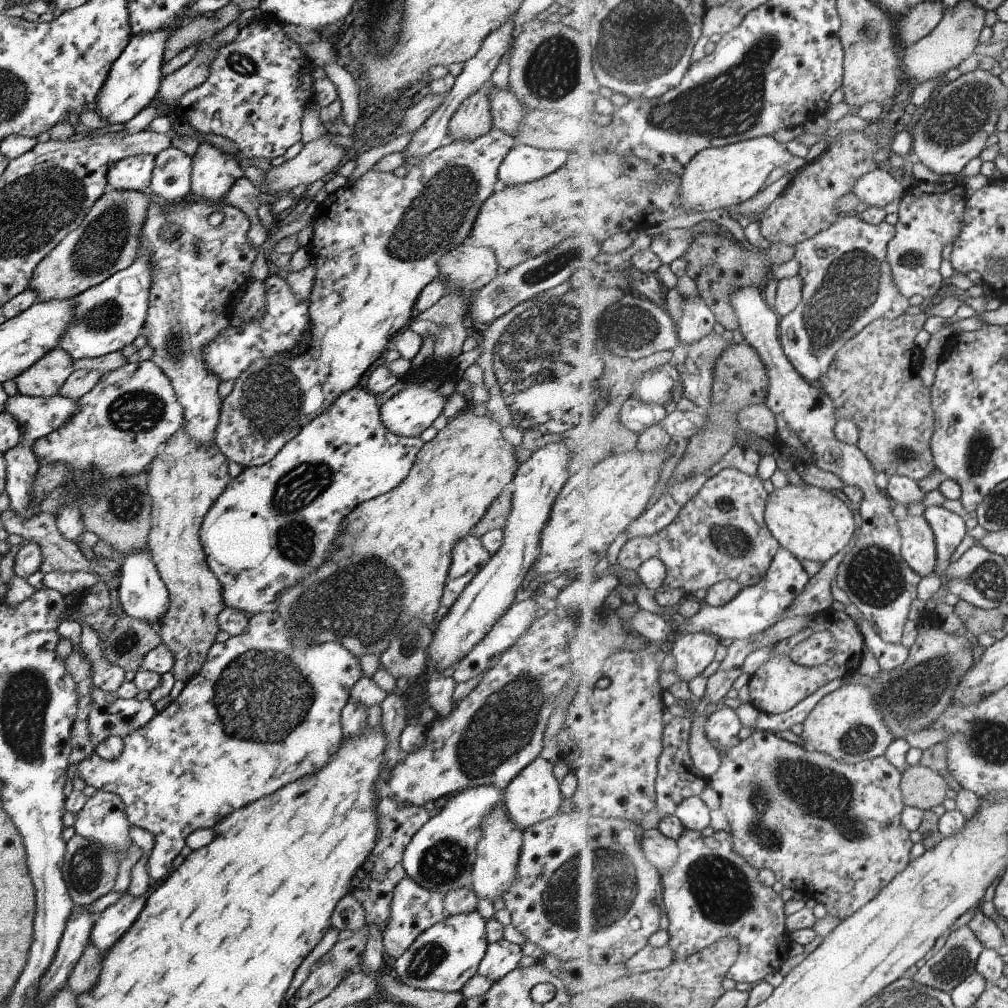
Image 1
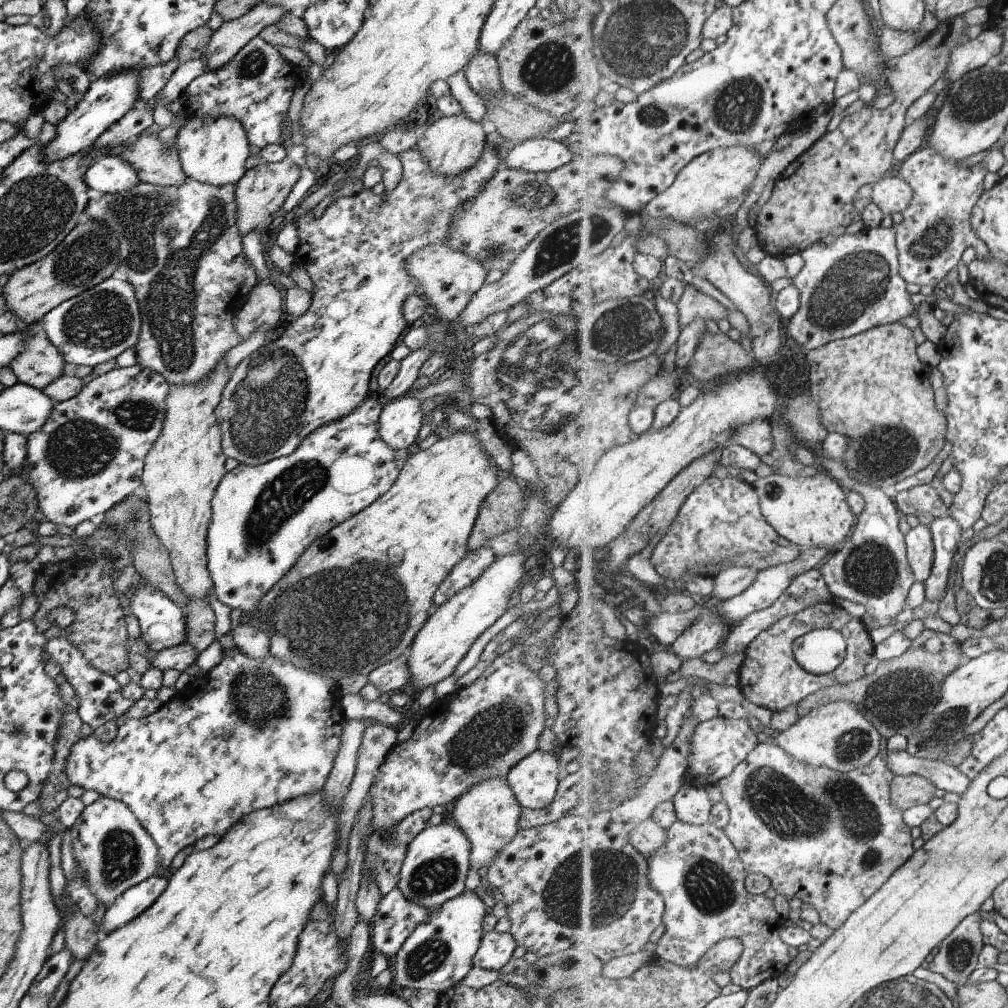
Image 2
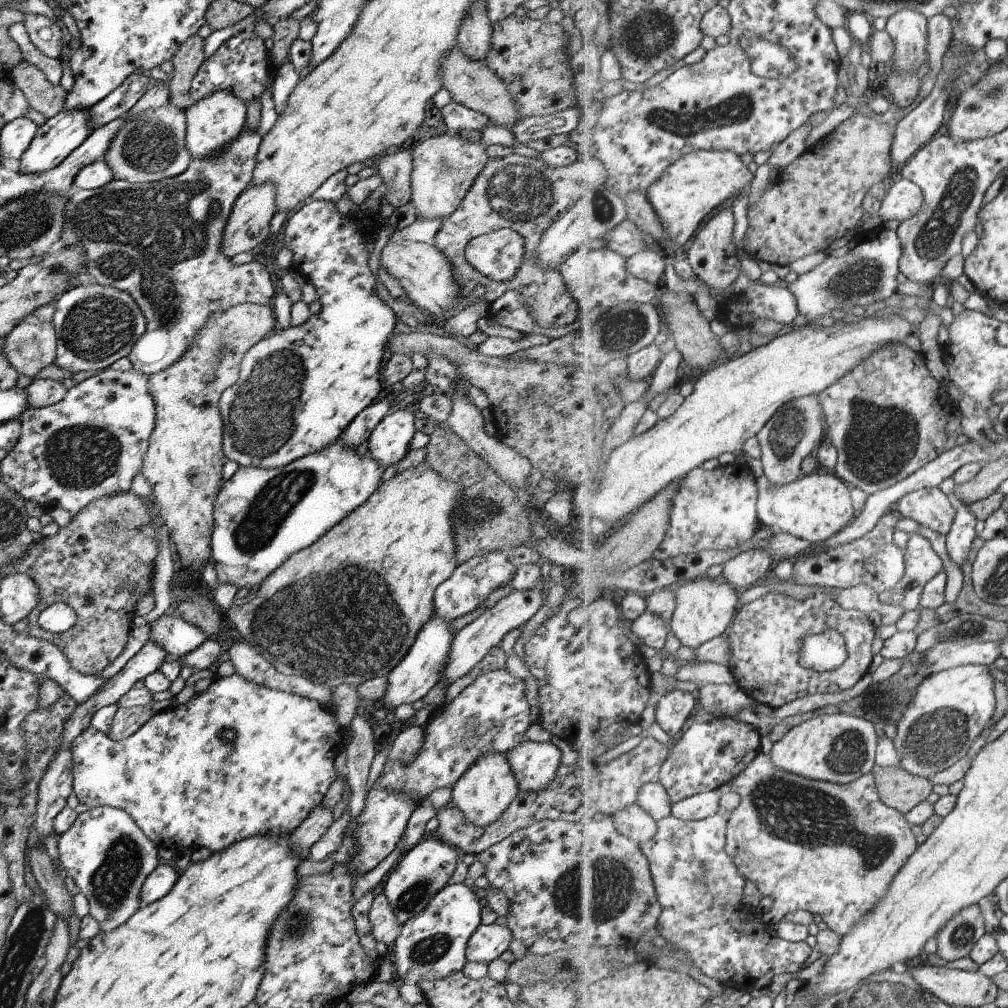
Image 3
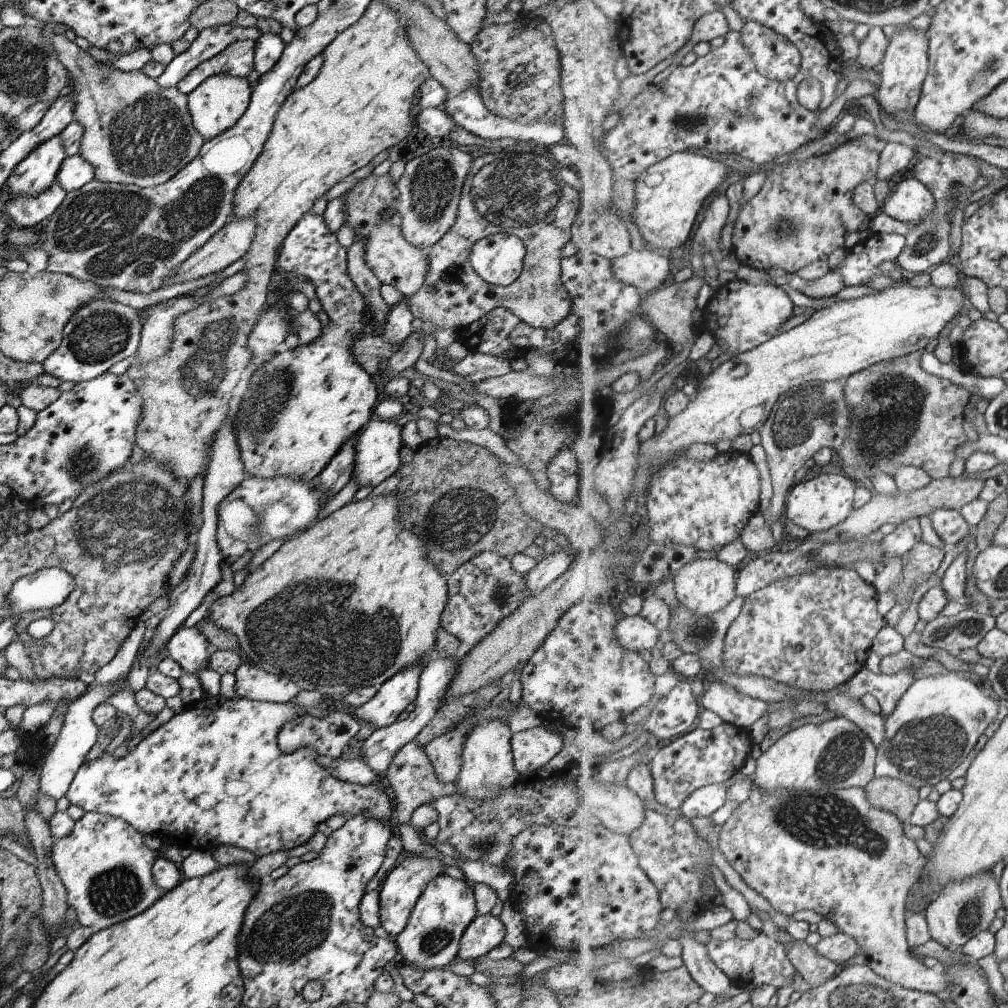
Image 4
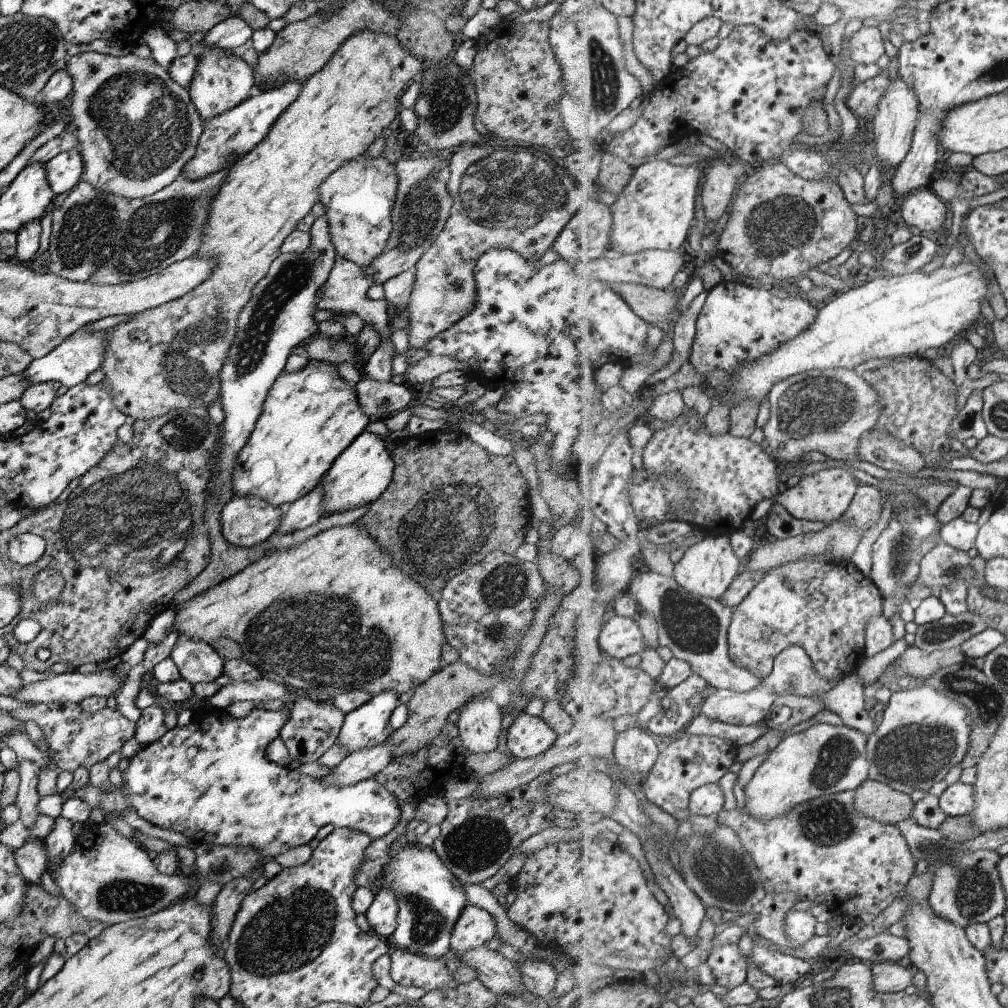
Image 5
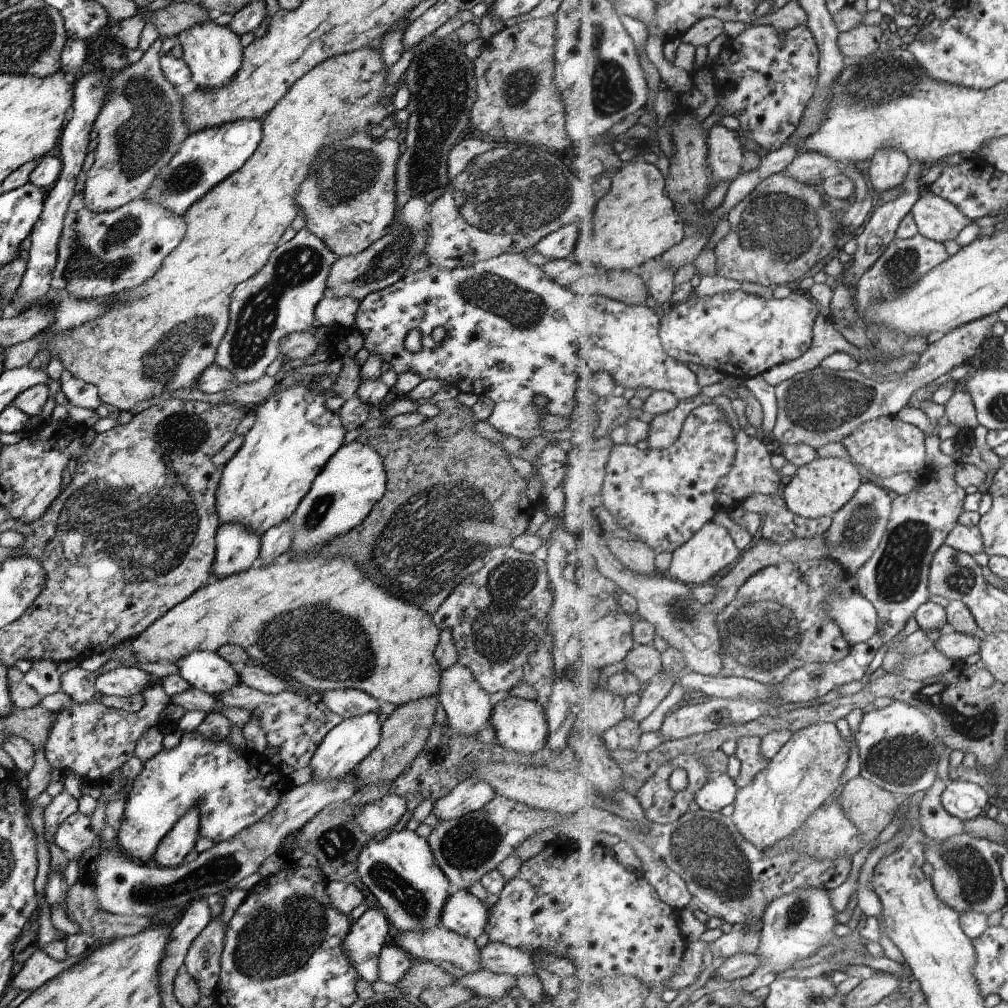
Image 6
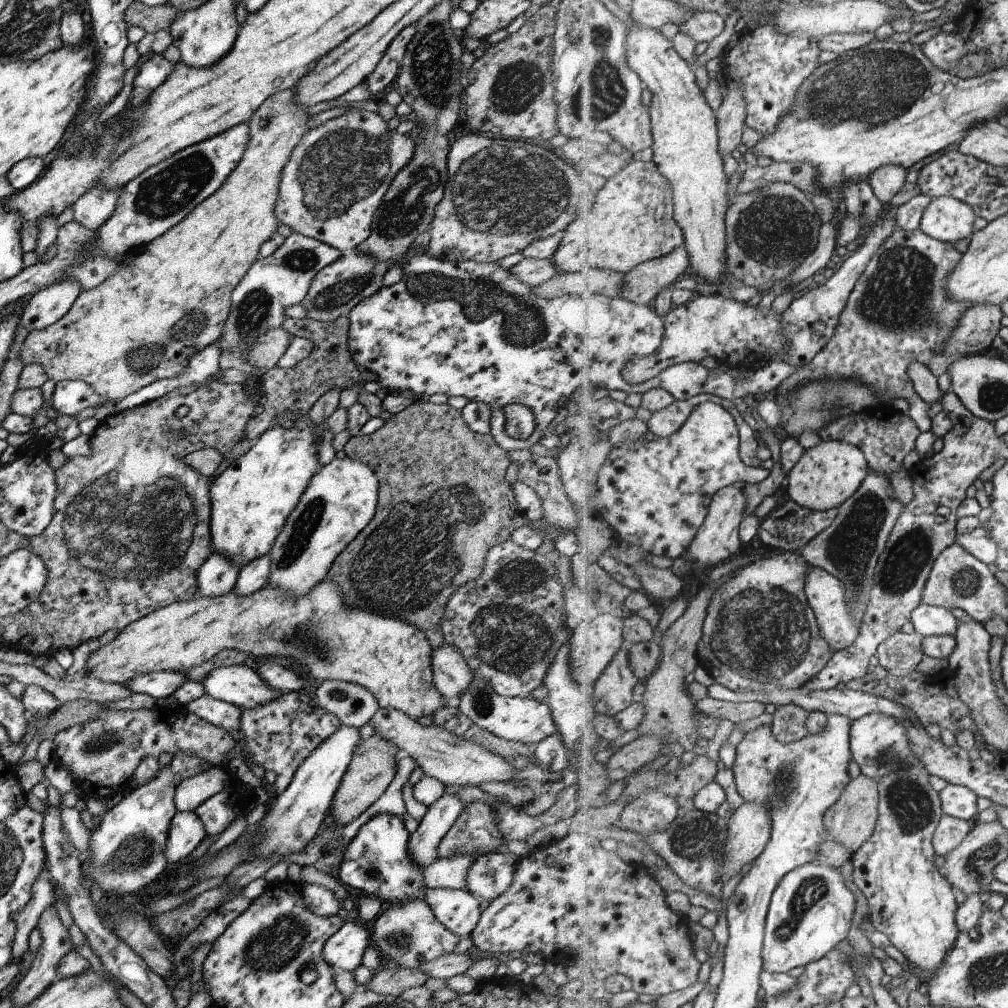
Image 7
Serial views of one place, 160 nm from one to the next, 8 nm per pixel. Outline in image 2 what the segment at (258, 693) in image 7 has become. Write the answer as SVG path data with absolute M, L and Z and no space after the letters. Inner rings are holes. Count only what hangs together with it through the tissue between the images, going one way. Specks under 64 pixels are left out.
M145 582L134 587L126 598L129 601L130 611L140 628L140 640L149 648L150 652L158 653L185 641L184 612L171 599L150 587Z

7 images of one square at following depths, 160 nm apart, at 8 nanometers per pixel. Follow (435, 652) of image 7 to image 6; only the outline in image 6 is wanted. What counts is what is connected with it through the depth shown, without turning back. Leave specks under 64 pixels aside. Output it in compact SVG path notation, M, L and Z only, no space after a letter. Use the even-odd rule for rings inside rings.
M457 661L440 671L438 680L438 701L446 714L446 720L452 729L460 734L477 733L488 725L492 705L489 696L473 678L468 668L462 667Z

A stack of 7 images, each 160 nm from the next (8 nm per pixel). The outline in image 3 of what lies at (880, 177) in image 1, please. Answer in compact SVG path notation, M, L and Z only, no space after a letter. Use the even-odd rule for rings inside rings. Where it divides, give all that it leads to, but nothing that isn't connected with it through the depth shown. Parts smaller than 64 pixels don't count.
M902 178L896 183L889 182L880 217L883 221L898 220L902 223L913 218L923 207L923 189L912 180Z

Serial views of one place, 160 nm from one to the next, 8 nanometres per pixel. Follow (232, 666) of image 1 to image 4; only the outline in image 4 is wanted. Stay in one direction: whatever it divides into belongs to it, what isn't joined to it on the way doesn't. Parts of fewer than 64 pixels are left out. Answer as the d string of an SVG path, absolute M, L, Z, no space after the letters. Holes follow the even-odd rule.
M235 694L234 697L224 700L219 695L214 697L203 696L195 702L188 704L181 714L173 715L161 727L157 728L145 739L141 740L132 750L127 751L123 758L115 760L111 755L103 752L95 761L88 761L82 764L75 772L73 780L70 782L64 796L71 805L79 806L84 811L101 813L102 815L122 818L125 824L131 825L138 833L164 835L169 837L178 845L184 845L187 848L197 851L213 851L215 848L225 844L225 846L236 846L243 850L249 850L256 857L262 857L277 851L287 851L295 846L301 846L315 834L315 826L325 822L330 816L341 814L345 818L351 818L357 815L364 815L377 821L390 820L390 812L393 805L390 803L390 794L382 783L371 783L370 785L358 785L337 780L327 774L325 769L319 768L314 762L317 756L311 749L299 749L291 754L279 752L276 743L276 734L278 728L281 728L285 722L293 720L302 715L301 709L297 705L288 703L270 703L267 701L252 701Z

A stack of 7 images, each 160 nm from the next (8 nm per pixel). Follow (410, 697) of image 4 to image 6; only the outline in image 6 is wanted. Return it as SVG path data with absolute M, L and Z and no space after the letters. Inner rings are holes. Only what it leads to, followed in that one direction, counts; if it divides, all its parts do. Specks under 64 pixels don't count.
M378 711L364 715L341 719L327 734L323 736L318 747L313 751L308 762L313 781L334 781L345 777L364 759L375 746L380 737L380 722L377 720Z

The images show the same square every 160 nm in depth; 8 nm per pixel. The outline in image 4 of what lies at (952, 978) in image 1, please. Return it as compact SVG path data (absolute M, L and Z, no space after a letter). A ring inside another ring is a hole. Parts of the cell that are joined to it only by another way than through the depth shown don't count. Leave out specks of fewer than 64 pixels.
M981 872L981 876L969 878L961 884L953 882L947 888L943 888L939 898L933 900L923 914L932 939L954 953L987 930L1001 907L1003 896L1000 892L1000 882L997 882L990 872Z

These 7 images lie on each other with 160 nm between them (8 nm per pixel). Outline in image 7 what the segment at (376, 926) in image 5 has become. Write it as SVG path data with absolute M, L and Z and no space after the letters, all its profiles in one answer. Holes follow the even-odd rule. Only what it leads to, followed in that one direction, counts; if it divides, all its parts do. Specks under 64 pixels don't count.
M359 919L342 925L323 943L320 957L333 972L353 972L360 964L363 949L370 944L369 926Z

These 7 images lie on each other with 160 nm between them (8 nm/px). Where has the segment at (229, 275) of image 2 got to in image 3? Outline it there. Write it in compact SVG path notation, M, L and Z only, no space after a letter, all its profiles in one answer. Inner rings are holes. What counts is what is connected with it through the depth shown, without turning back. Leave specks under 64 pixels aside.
M241 127L236 137L222 148L219 154L209 155L205 158L191 159L187 168L173 178L163 179L152 183L129 183L125 180L114 180L111 174L109 164L105 164L105 160L97 160L85 168L81 168L75 178L73 178L73 190L67 197L67 204L65 204L65 212L63 212L64 227L61 228L61 236L59 242L65 246L81 246L85 252L85 273L90 276L94 283L100 286L109 286L127 292L134 300L135 304L140 308L142 316L145 320L144 331L139 335L139 338L133 344L131 351L127 358L131 363L132 369L144 375L150 375L154 372L159 372L167 365L172 365L182 354L183 351L192 343L192 338L196 335L197 330L203 327L209 315L212 312L225 310L231 305L238 305L241 303L260 303L261 305L269 304L274 296L271 281L269 281L269 273L265 269L265 265L255 261L249 261L242 265L232 265L228 259L220 251L220 242L222 237L222 230L225 226L225 221L231 212L232 204L235 199L245 190L251 180L253 167L255 166L255 157L260 143L258 127L249 129Z

